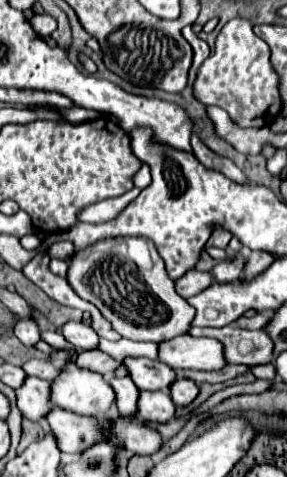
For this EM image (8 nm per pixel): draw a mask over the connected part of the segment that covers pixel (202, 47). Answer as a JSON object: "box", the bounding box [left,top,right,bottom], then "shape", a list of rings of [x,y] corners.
{"box":[183,25,210,86],"shape":[[[187,25],[183,28],[183,37],[185,37],[193,49],[193,63],[189,70],[187,81],[187,86],[191,86],[197,77],[199,67],[205,59],[210,56],[210,48],[208,44],[200,39],[192,30],[192,25]]]}

